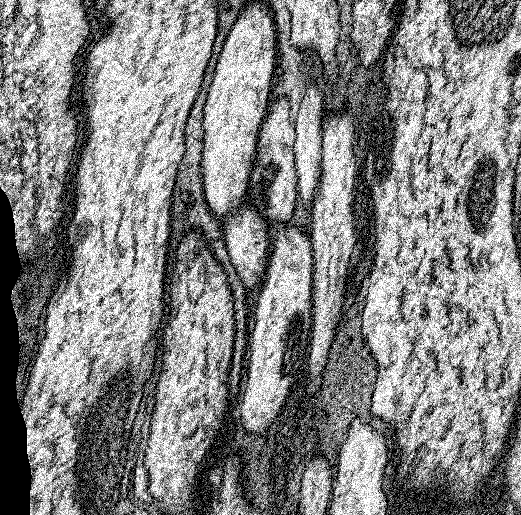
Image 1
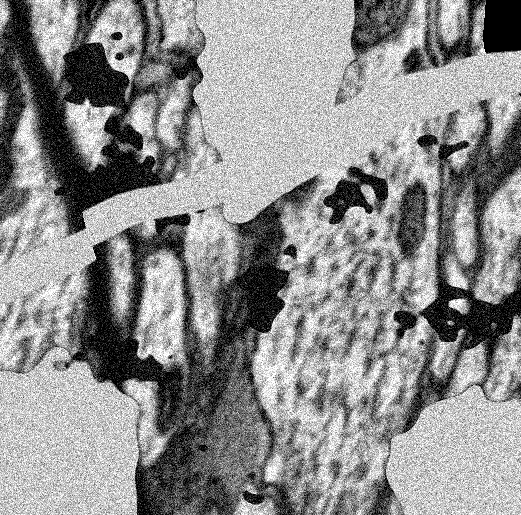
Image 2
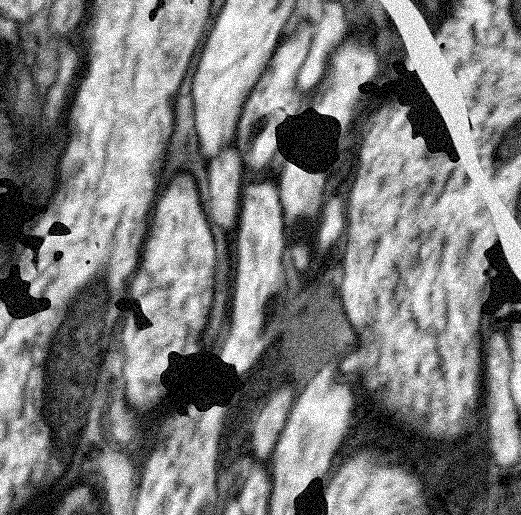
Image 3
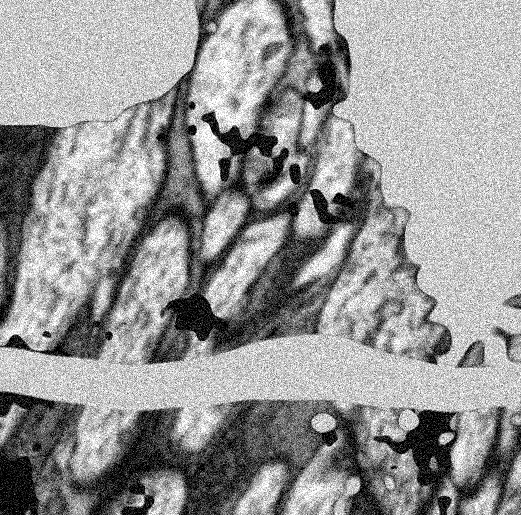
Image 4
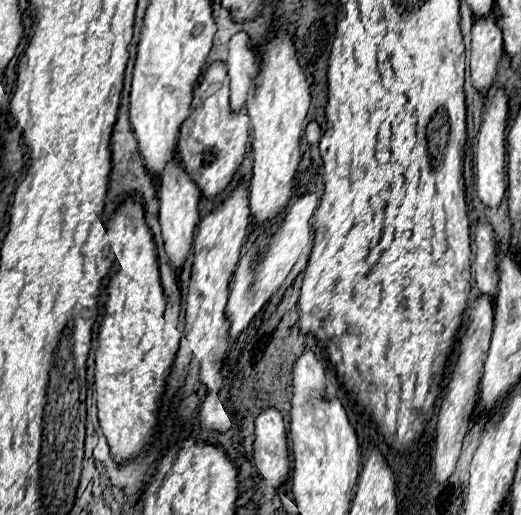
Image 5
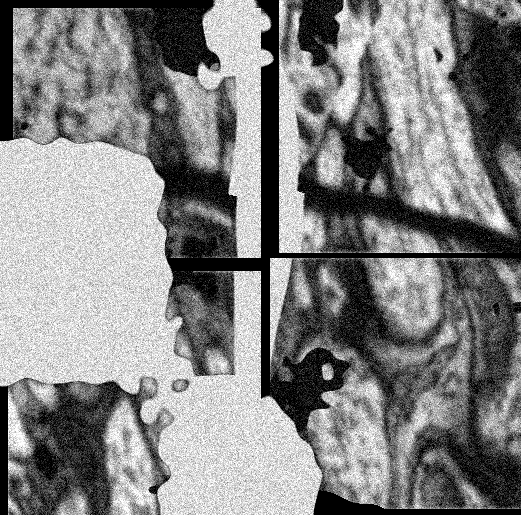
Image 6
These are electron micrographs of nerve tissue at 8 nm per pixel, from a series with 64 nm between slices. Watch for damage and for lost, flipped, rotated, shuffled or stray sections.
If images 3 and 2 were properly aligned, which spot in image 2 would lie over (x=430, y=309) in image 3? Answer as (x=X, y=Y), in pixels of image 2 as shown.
(x=360, y=378)

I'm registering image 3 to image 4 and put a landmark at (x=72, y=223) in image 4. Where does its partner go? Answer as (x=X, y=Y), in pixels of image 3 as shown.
(x=92, y=200)

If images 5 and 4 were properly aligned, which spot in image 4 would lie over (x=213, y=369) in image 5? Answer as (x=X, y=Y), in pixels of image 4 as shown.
(x=212, y=348)

